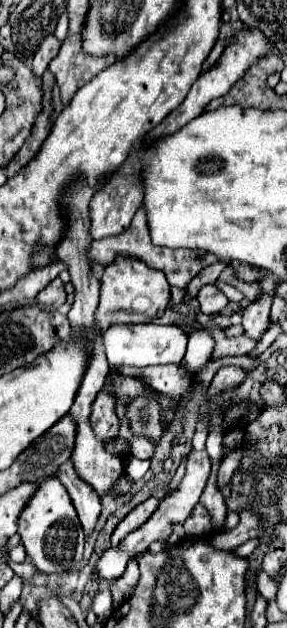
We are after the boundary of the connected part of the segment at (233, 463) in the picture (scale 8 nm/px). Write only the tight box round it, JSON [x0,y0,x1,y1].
[216,449,242,489]

